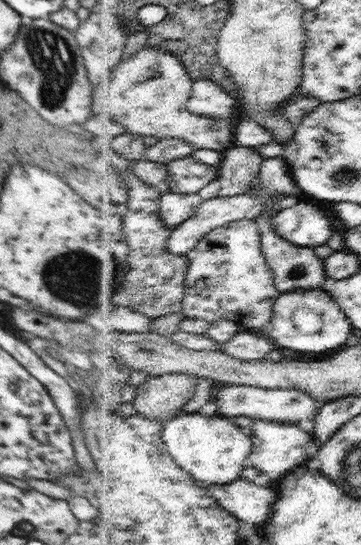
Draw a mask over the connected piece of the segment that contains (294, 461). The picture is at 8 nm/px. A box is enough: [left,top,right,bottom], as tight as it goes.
[247,420,316,481]

